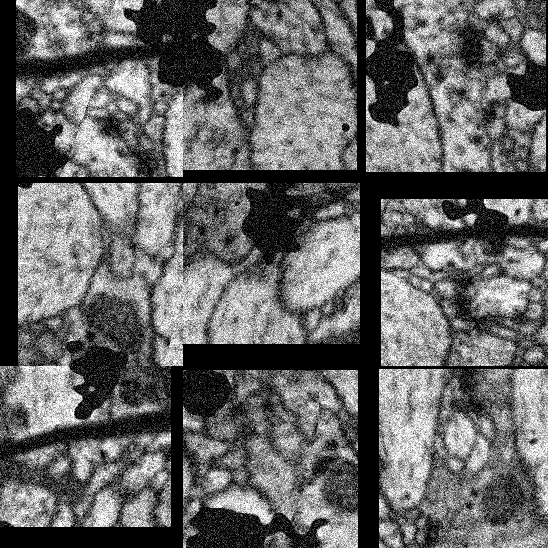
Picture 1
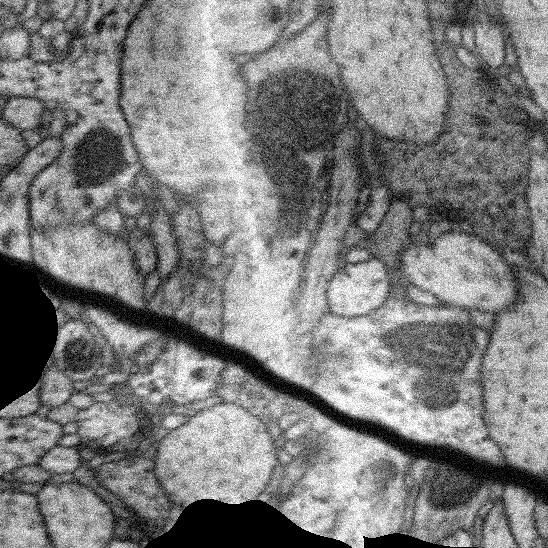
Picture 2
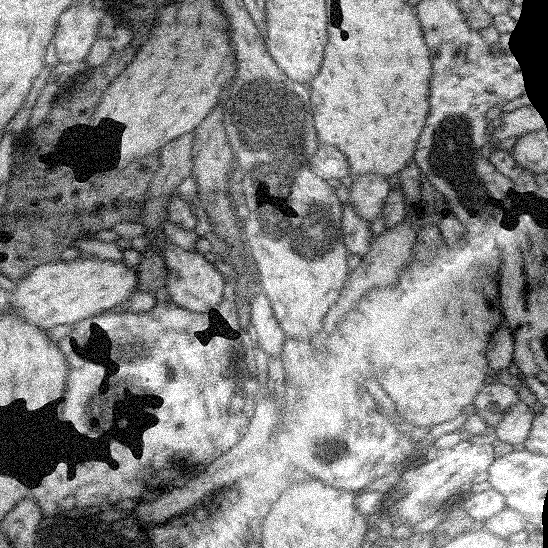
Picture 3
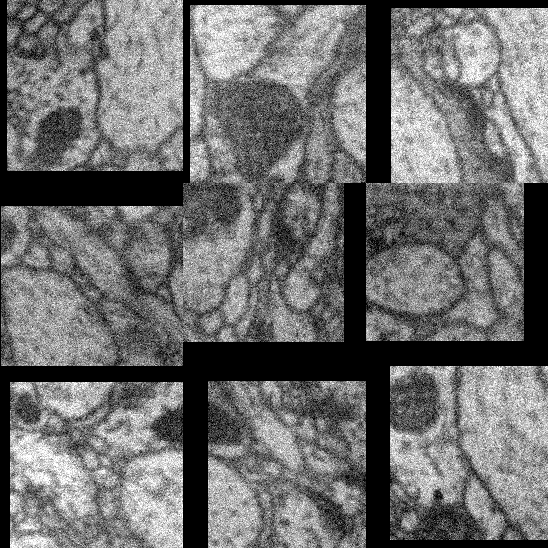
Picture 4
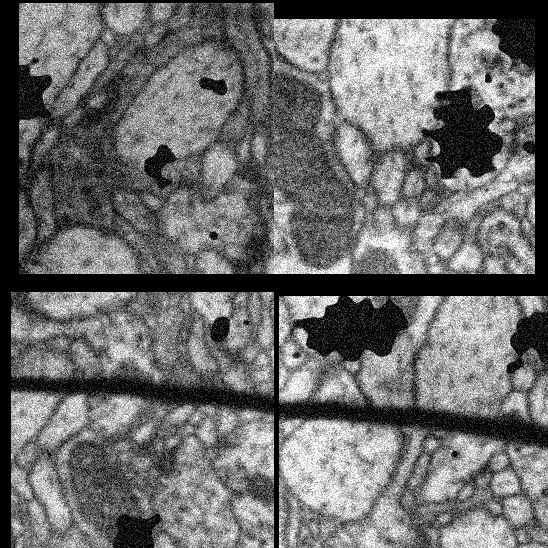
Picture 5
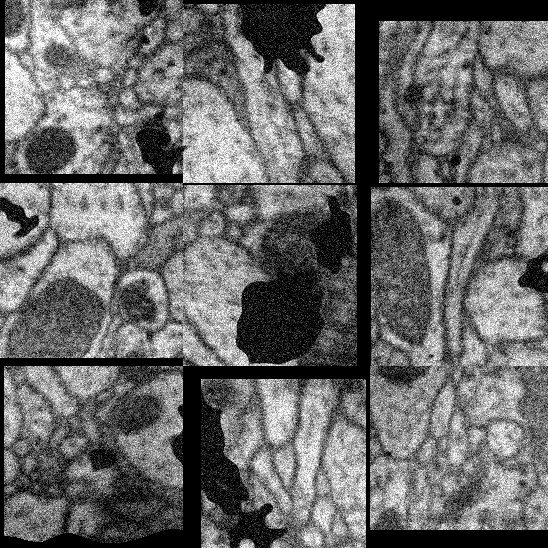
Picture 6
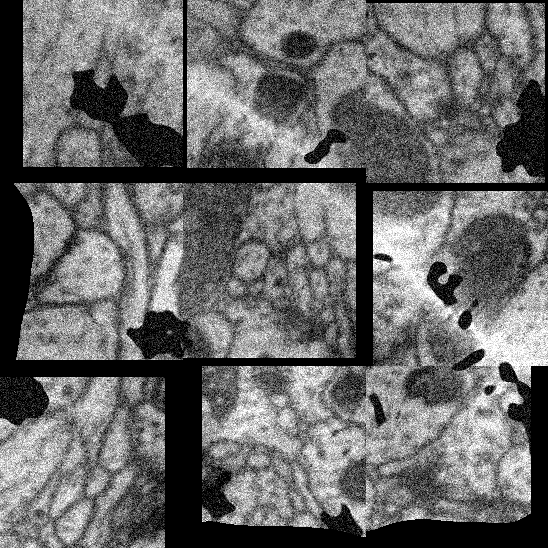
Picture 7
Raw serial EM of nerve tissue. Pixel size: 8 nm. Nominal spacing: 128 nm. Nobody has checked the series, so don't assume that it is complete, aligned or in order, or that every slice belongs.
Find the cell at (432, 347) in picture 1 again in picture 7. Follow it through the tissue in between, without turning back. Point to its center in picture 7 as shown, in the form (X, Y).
(394, 402)

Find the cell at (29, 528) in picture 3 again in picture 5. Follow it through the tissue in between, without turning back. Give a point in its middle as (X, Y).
(71, 413)

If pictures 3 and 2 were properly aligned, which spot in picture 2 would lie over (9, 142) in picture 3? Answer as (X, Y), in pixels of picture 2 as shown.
(532, 123)

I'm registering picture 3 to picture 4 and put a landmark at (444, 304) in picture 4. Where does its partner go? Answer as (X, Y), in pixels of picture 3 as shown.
(15, 326)

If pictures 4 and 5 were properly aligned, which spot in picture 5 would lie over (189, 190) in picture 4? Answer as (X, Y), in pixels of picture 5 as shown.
(314, 221)

